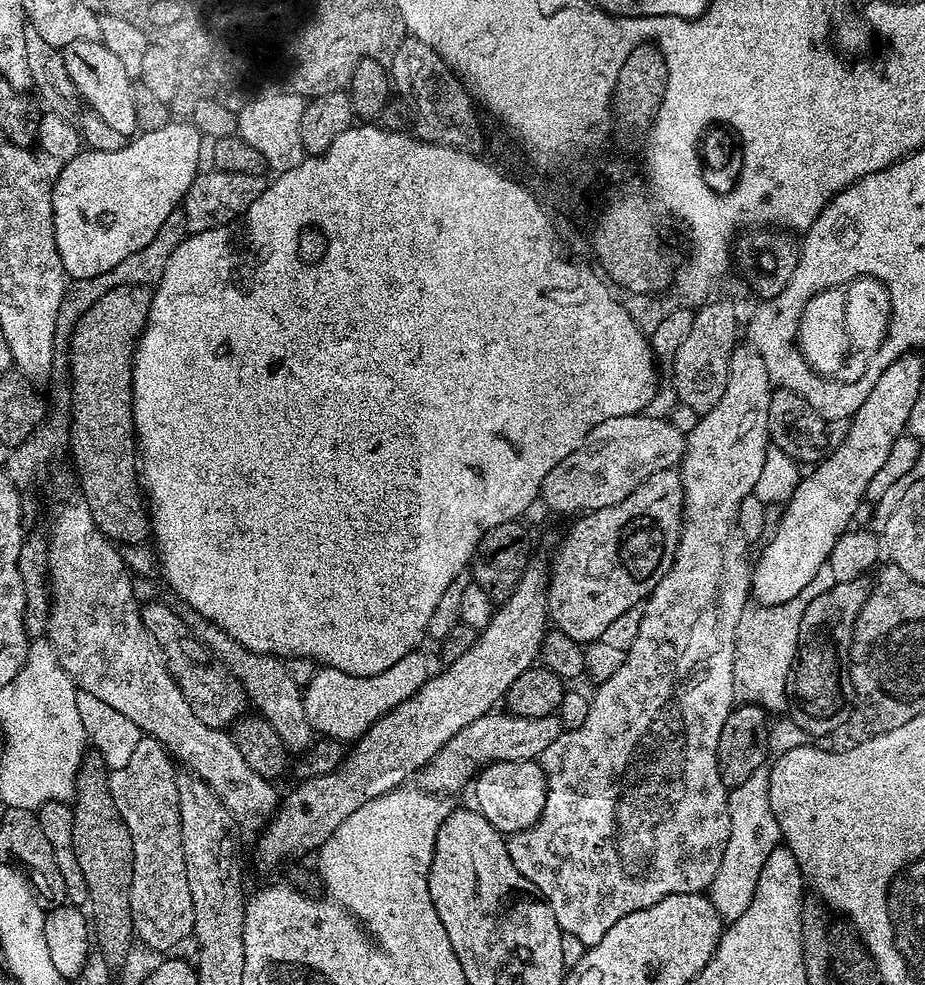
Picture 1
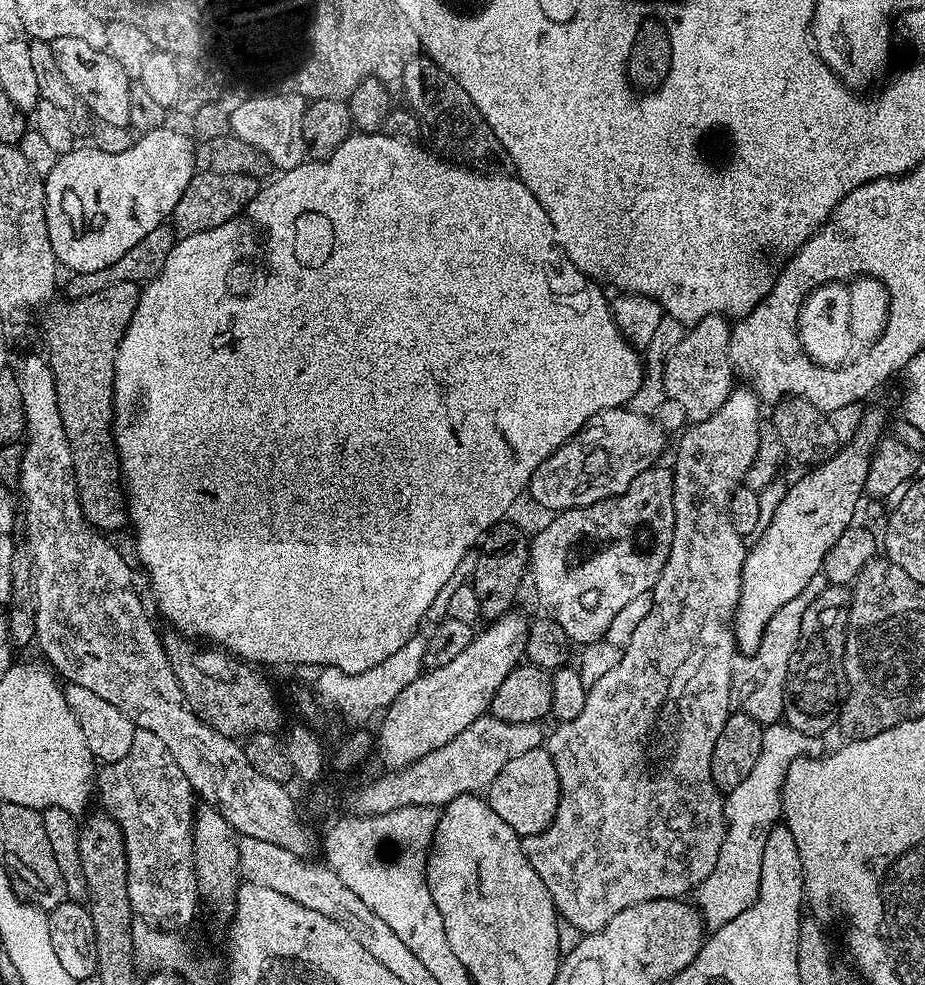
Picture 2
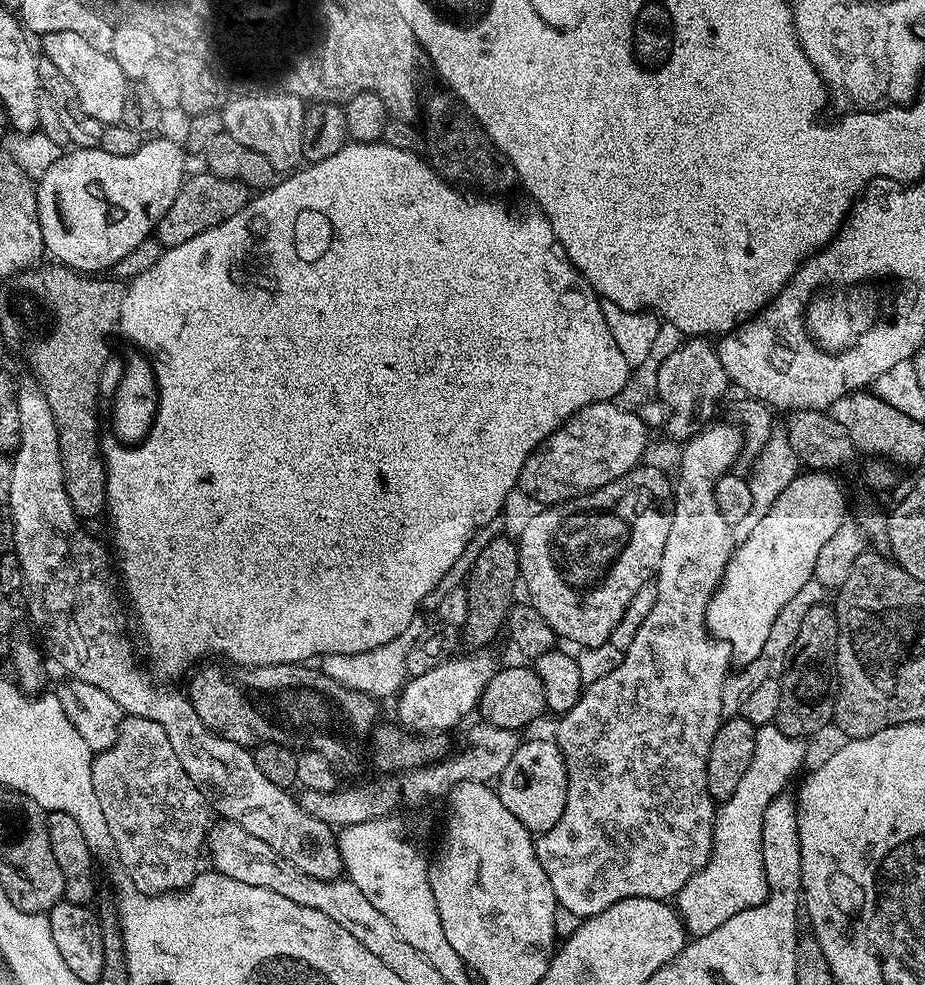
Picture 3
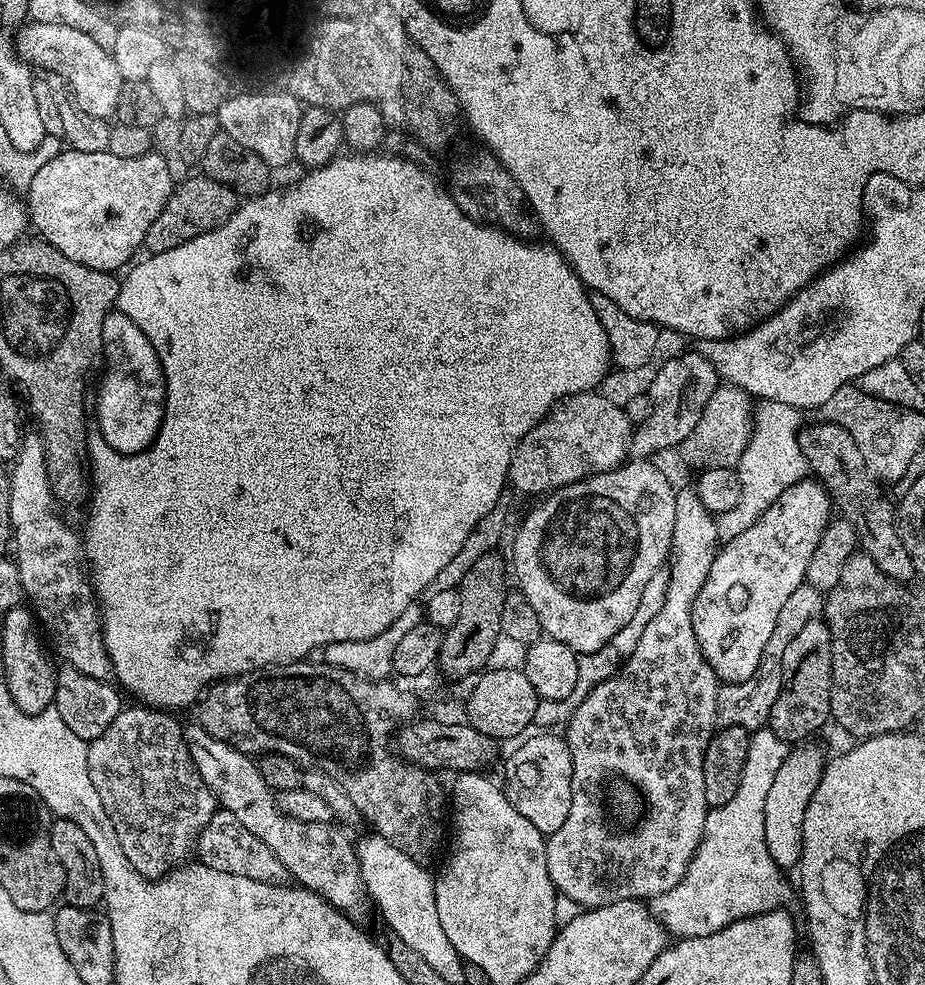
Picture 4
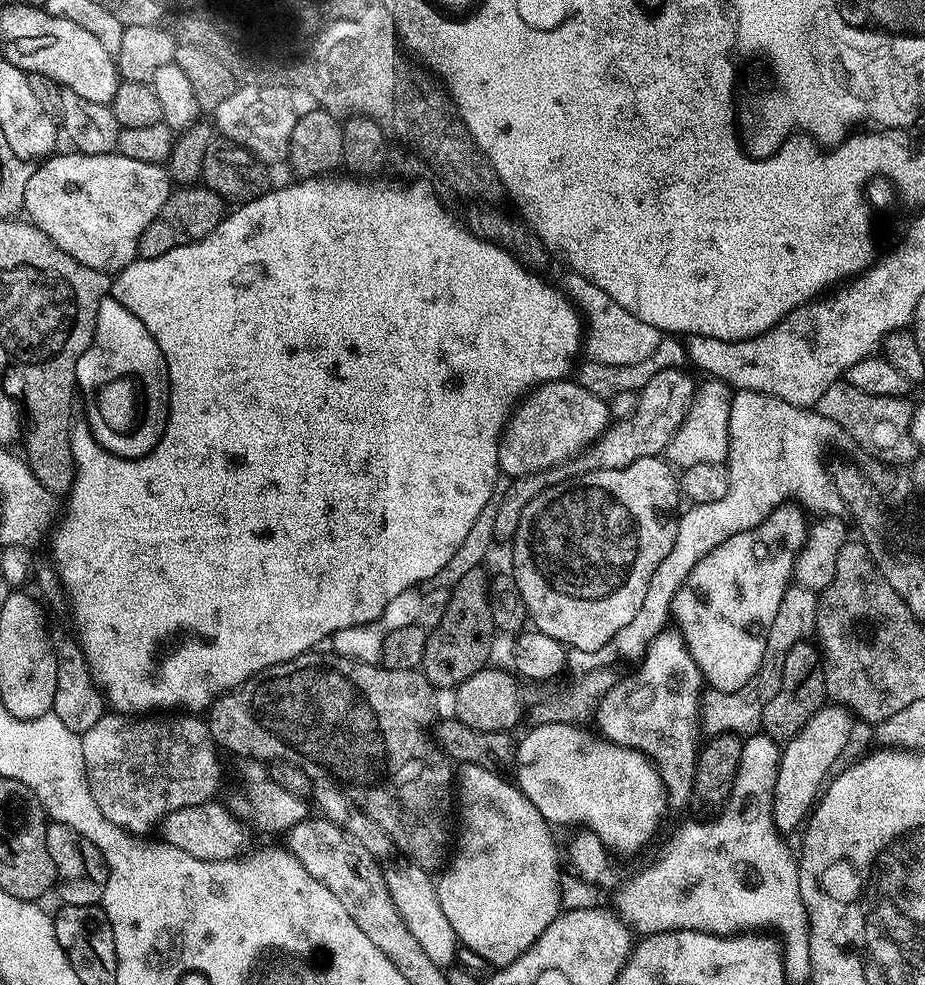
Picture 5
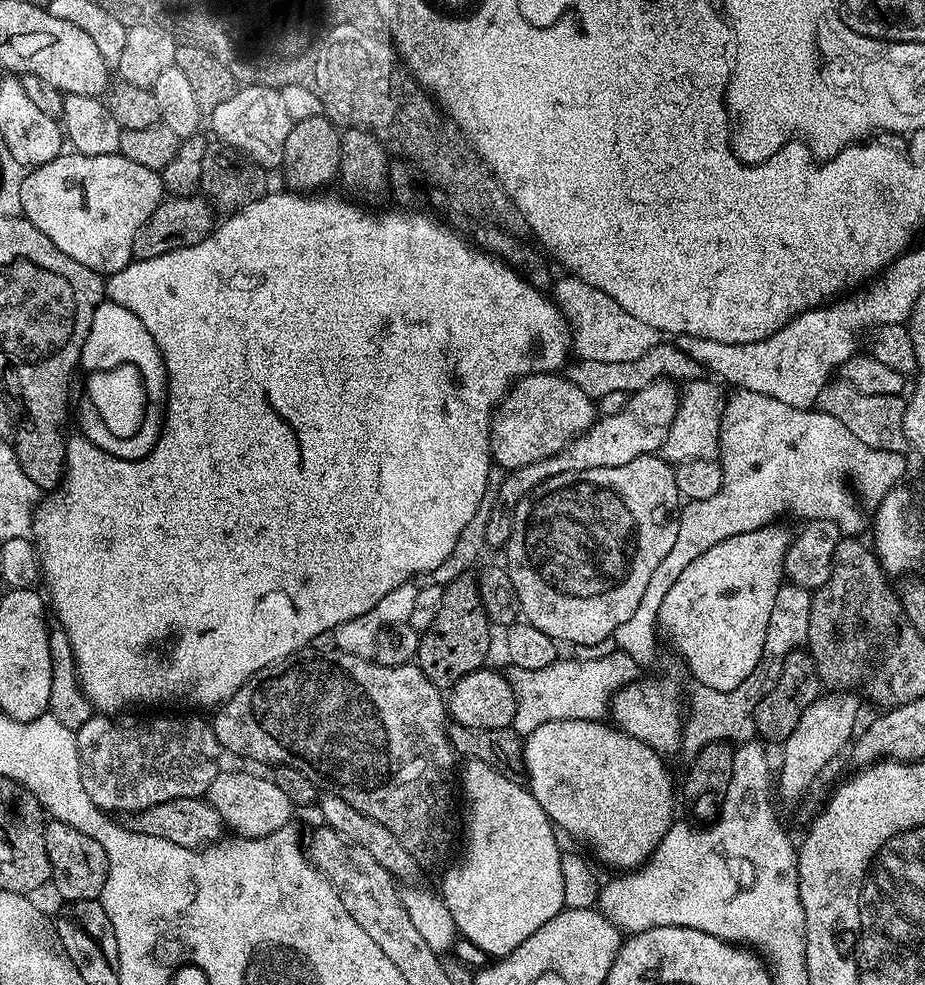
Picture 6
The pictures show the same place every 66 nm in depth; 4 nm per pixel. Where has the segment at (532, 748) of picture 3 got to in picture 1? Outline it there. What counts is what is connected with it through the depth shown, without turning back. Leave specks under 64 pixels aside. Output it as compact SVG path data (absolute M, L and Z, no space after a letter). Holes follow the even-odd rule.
M535 760L486 764L474 777L475 788L476 811L484 815L486 822L490 822L490 826L494 826L501 834L521 832L534 826L546 806L546 778Z

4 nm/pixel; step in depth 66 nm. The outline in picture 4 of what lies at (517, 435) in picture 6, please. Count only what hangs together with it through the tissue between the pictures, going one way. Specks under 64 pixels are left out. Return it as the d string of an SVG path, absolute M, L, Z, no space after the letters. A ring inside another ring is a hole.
M599 391L579 392L561 400L550 415L520 439L510 462L508 484L528 496L555 492L567 484L619 468L629 455L628 442L634 425L622 408L606 402Z

